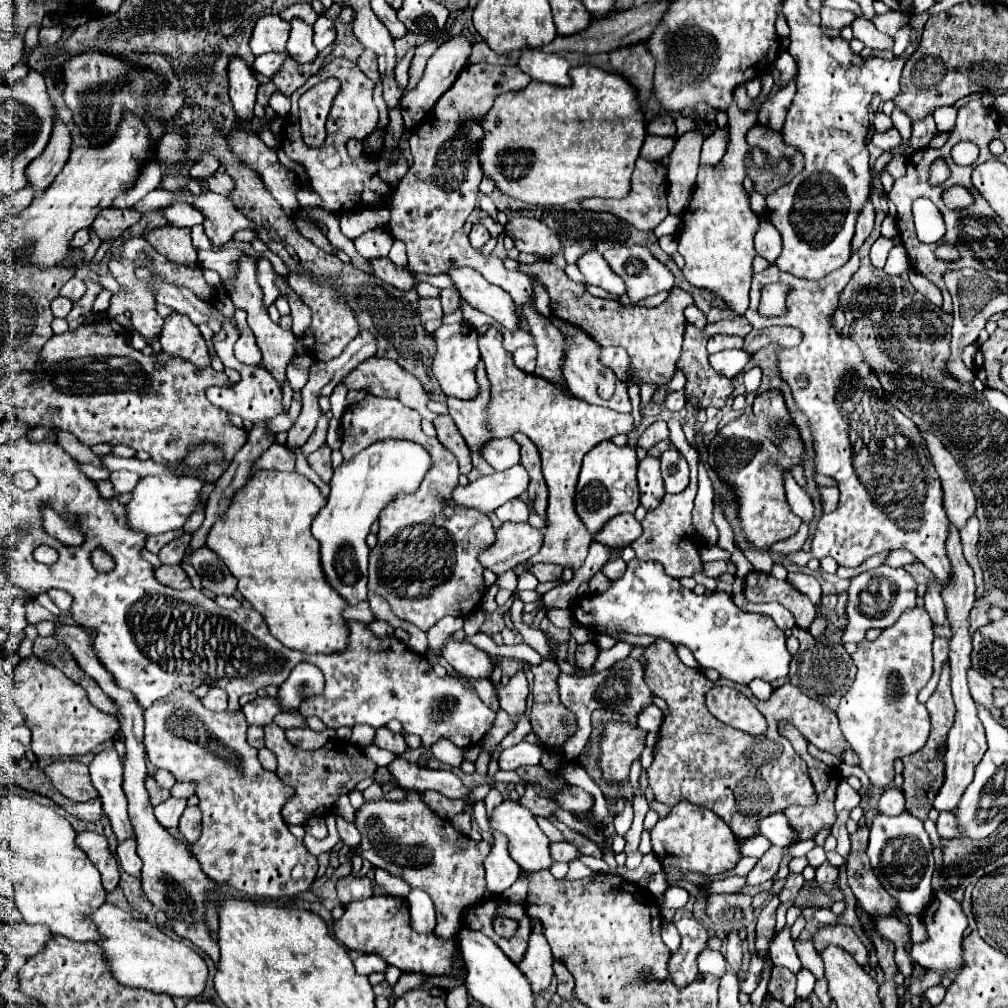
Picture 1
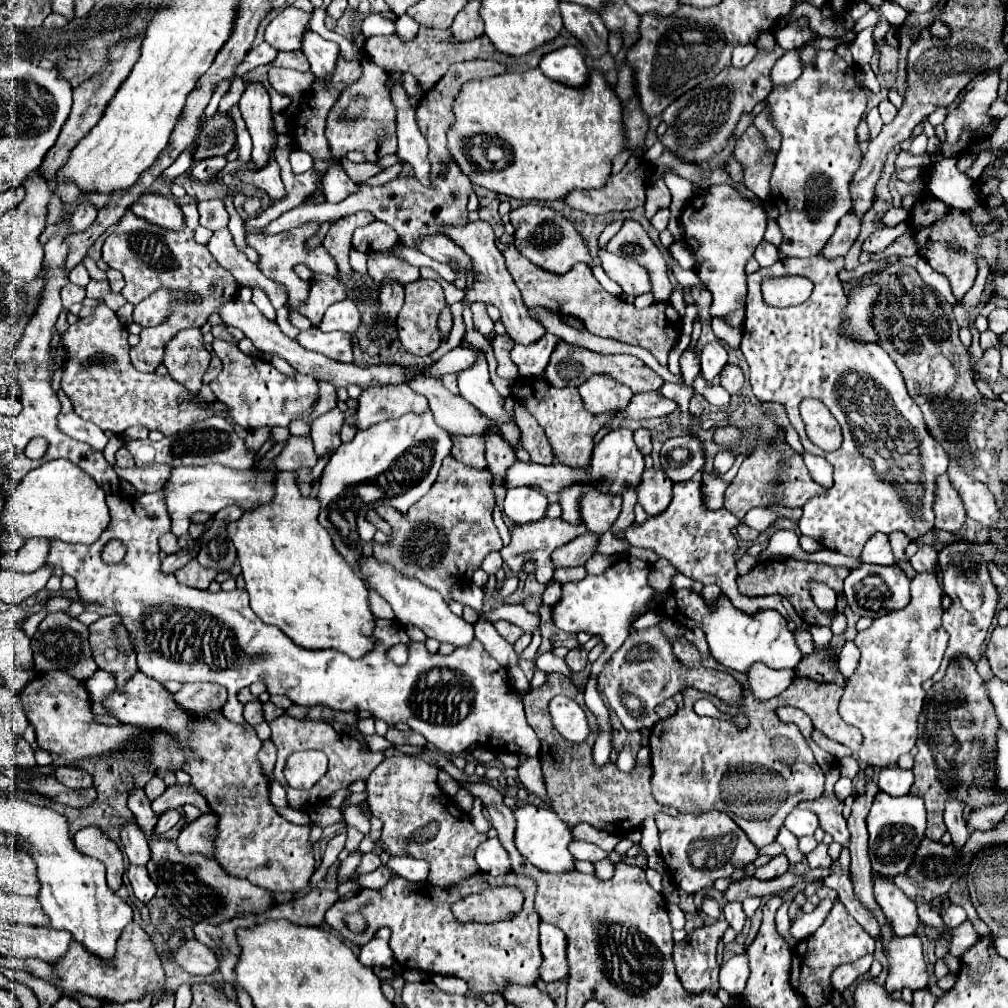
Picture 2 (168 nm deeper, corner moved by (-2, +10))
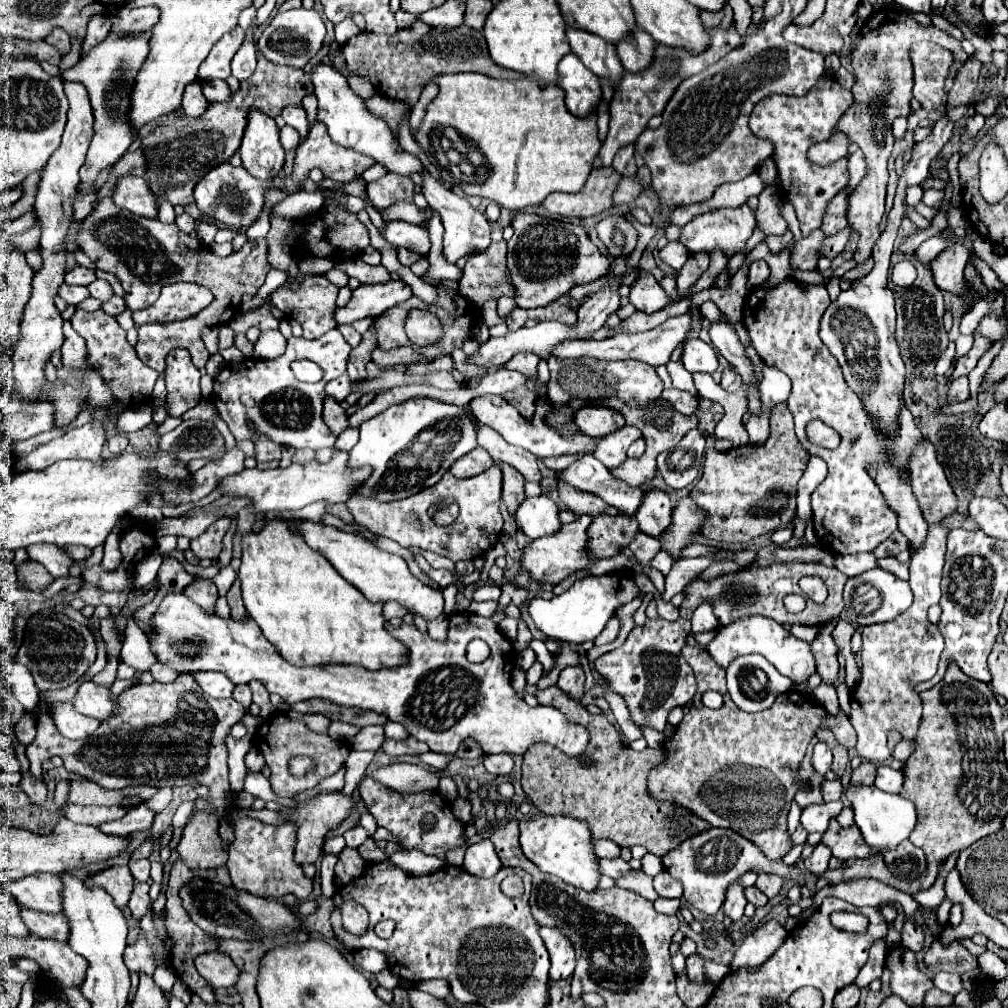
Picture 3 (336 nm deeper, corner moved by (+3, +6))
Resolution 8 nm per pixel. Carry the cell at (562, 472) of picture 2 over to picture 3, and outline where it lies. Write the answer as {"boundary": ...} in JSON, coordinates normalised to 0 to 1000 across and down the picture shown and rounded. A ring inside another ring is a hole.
{"boundary":[[[578,452],[559,466],[557,472],[563,480],[594,492],[600,500],[620,512],[630,512],[640,492],[638,484],[628,484],[618,476],[612,476],[590,452]]]}

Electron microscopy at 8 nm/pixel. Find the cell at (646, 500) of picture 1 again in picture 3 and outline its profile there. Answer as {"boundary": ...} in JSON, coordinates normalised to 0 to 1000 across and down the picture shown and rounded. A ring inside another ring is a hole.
{"boundary":[[[642,484],[642,492],[638,494],[634,508],[630,510],[634,518],[634,526],[642,532],[652,534],[664,524],[666,508],[668,504],[666,504],[664,492],[652,484]]]}

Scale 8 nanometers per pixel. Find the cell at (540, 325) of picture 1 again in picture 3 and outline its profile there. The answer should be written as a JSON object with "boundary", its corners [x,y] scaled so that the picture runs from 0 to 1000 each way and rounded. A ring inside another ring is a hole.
{"boundary":[[[545,355],[545,367],[547,377],[543,381],[543,395],[549,403],[564,403],[568,407],[574,407],[578,403],[600,403],[616,409],[622,417],[622,421],[632,423],[638,429],[638,435],[642,438],[642,446],[634,456],[622,456],[614,464],[606,466],[606,470],[624,482],[638,482],[644,476],[650,474],[652,458],[650,454],[658,448],[674,440],[676,433],[688,425],[691,425],[693,417],[691,413],[678,413],[668,403],[658,397],[658,379],[652,373],[650,365],[644,361],[638,361],[634,357],[594,357],[594,355],[578,355],[578,367],[559,365],[559,357]]]}

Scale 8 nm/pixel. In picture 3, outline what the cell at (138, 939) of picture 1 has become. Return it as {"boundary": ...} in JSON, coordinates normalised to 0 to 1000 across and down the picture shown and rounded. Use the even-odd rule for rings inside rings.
{"boundary":[[[217,942],[195,948],[193,958],[197,966],[205,972],[205,976],[209,976],[211,980],[229,980],[237,970],[237,960],[233,960],[227,948]]]}

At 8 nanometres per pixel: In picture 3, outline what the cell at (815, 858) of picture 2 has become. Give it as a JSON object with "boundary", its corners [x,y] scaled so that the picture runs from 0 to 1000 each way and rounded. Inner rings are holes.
{"boundary":[[[811,837],[807,847],[803,851],[799,851],[799,861],[813,869],[813,867],[816,867],[820,863],[822,851],[824,851],[824,843],[818,837]]]}

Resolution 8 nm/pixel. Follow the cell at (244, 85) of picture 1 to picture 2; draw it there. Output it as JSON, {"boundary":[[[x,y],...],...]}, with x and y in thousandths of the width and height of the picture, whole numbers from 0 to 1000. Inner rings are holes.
{"boundary":[[[244,81],[244,89],[236,101],[244,127],[250,135],[250,161],[256,165],[264,165],[268,157],[268,149],[274,147],[274,137],[268,133],[270,111],[268,111],[268,95],[258,81]]]}

